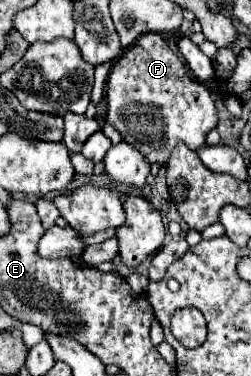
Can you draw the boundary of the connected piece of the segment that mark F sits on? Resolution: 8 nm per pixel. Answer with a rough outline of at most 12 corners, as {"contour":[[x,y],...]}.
{"contour":[[160,34],[114,62],[106,120],[164,166],[204,146],[210,90]]}

